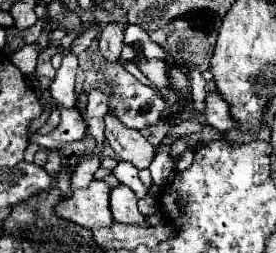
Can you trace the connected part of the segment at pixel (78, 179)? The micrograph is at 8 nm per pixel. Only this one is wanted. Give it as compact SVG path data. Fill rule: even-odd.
M93 154L91 158L81 158L81 162L79 162L79 166L75 168L75 172L73 172L73 176L71 176L71 190L69 190L69 194L73 192L73 190L77 190L77 188L85 188L91 180L93 180L93 174L95 174L95 170L99 168L99 154Z

